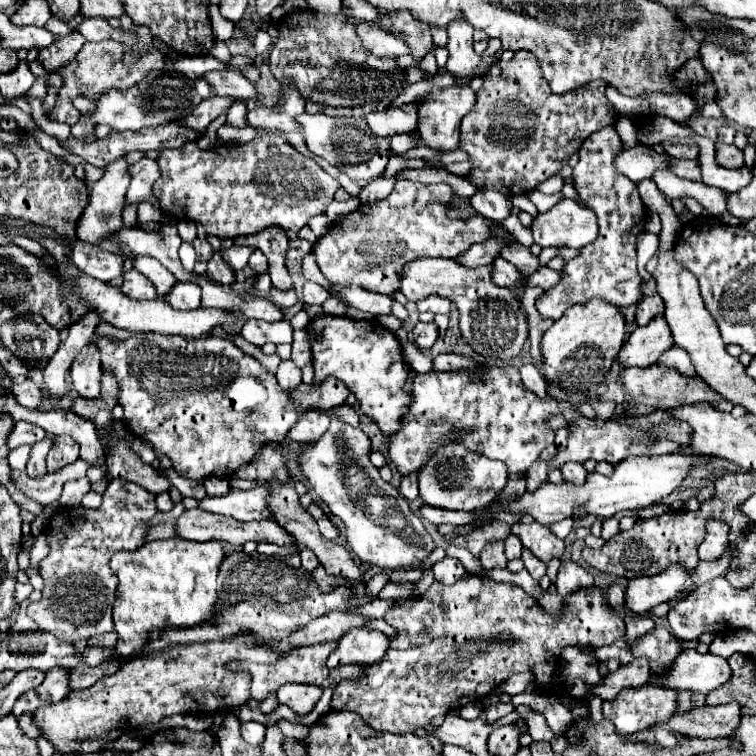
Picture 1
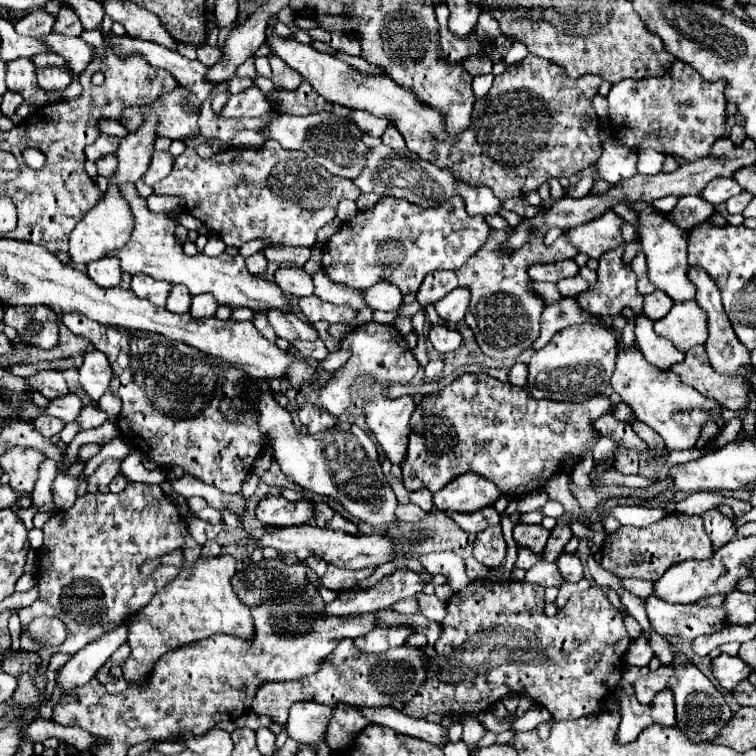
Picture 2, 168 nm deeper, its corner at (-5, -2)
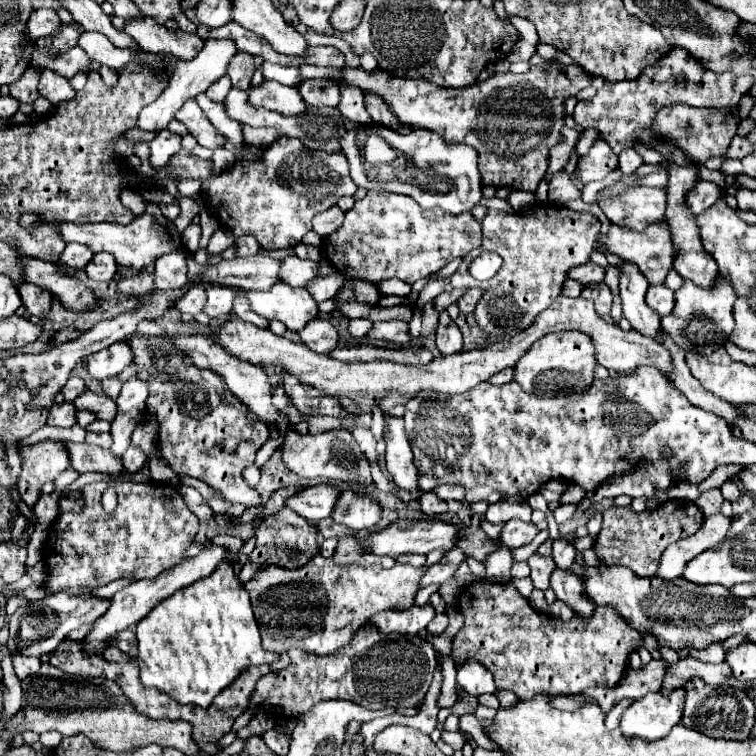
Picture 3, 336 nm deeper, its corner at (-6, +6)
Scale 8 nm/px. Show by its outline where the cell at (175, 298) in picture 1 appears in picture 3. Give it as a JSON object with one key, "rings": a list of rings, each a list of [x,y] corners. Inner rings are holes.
{"rings":[[[206,288],[206,294],[208,294],[208,302],[206,302],[206,308],[204,312],[210,316],[210,318],[218,318],[226,312],[232,310],[232,302],[234,302],[234,290],[232,288]]]}

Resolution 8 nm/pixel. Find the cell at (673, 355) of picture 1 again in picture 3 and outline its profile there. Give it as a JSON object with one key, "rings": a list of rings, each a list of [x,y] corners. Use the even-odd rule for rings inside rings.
{"rings":[[[624,262],[620,266],[620,298],[624,316],[632,324],[636,332],[642,336],[654,338],[658,344],[664,342],[662,328],[660,328],[660,316],[646,304],[646,290],[648,280],[640,274],[638,266],[632,262]]]}

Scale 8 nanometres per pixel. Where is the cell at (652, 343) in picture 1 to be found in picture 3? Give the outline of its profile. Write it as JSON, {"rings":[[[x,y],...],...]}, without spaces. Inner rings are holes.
{"rings":[[[718,278],[718,284],[714,284],[714,288],[710,290],[698,288],[696,284],[686,280],[684,286],[676,290],[676,304],[672,312],[662,318],[662,330],[684,350],[710,354],[718,346],[722,346],[724,340],[728,340],[734,328],[734,318],[732,318],[734,300],[736,300],[736,294],[730,288],[730,282],[724,278]]]}

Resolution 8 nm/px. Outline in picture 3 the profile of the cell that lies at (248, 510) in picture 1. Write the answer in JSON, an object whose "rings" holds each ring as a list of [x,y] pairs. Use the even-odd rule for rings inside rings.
{"rings":[[[328,484],[304,488],[304,490],[296,492],[294,496],[286,498],[286,508],[294,510],[296,514],[300,514],[302,518],[306,518],[310,522],[318,522],[318,520],[330,516],[338,494],[340,492]]]}

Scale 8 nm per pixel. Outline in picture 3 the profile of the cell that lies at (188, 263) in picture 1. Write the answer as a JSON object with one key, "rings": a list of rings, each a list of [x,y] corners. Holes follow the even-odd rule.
{"rings":[[[190,224],[190,226],[182,232],[182,240],[184,240],[184,246],[186,246],[190,252],[196,252],[196,250],[198,250],[198,244],[200,244],[200,226],[198,226],[198,224]]]}

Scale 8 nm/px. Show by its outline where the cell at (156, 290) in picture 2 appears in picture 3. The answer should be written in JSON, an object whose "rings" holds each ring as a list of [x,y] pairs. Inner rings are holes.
{"rings":[[[170,252],[156,260],[154,266],[154,288],[174,290],[188,284],[184,252]]]}

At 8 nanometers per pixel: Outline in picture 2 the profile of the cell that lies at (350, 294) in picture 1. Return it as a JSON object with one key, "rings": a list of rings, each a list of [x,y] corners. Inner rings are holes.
{"rings":[[[317,270],[311,278],[313,278],[313,286],[315,286],[313,296],[317,296],[317,298],[321,298],[325,302],[331,302],[331,304],[349,304],[355,310],[367,306],[365,300],[363,300],[361,290],[349,288],[345,284],[337,284],[337,282],[329,280],[323,270]]]}

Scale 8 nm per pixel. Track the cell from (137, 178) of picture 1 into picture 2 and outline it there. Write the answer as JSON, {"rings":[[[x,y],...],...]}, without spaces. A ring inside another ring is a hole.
{"rings":[[[155,152],[153,160],[151,160],[151,166],[143,174],[143,182],[149,184],[149,186],[153,186],[159,180],[163,180],[165,176],[169,176],[169,172],[173,168],[173,160],[175,158],[169,152]]]}

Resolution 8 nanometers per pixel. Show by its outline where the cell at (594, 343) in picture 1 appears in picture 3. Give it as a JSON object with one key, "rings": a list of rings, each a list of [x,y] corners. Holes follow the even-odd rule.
{"rings":[[[554,332],[550,336],[544,336],[542,340],[534,342],[532,348],[518,360],[514,380],[530,394],[542,396],[542,398],[554,398],[554,396],[570,396],[584,392],[584,388],[590,388],[594,382],[594,368],[596,368],[596,356],[594,356],[594,342],[584,332]]]}

